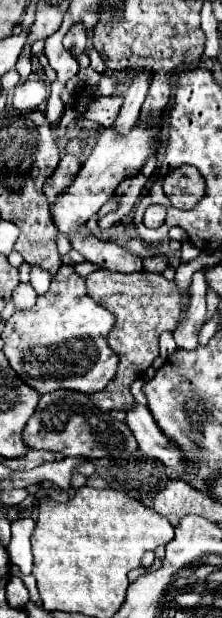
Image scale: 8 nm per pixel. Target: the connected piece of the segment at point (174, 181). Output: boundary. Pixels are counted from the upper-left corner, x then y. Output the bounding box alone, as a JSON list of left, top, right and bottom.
[165,166,205,208]

